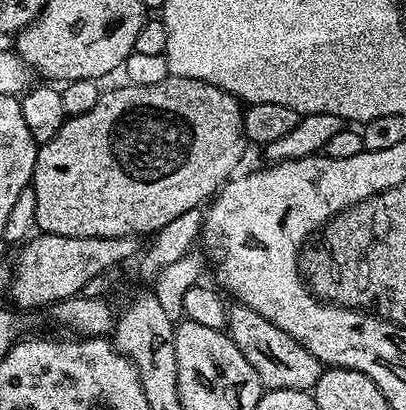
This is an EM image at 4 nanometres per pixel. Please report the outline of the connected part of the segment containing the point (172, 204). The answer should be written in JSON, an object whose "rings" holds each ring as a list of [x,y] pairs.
{"rings":[[[172,74],[164,81],[160,81],[160,85],[121,86],[115,91],[103,90],[100,101],[96,101],[94,108],[88,109],[88,113],[84,113],[80,117],[67,118],[60,133],[56,133],[56,137],[52,137],[52,141],[39,146],[32,180],[34,219],[38,222],[37,230],[39,232],[60,237],[100,237],[101,239],[119,239],[125,235],[143,237],[142,235],[147,234],[146,236],[149,236],[151,233],[161,230],[182,213],[199,209],[207,201],[213,200],[222,184],[239,170],[239,168],[237,169],[238,162],[241,161],[246,147],[248,148],[248,140],[242,128],[244,107],[234,95],[229,95],[216,85],[208,85],[204,81],[196,81],[192,77],[176,77]]]}

